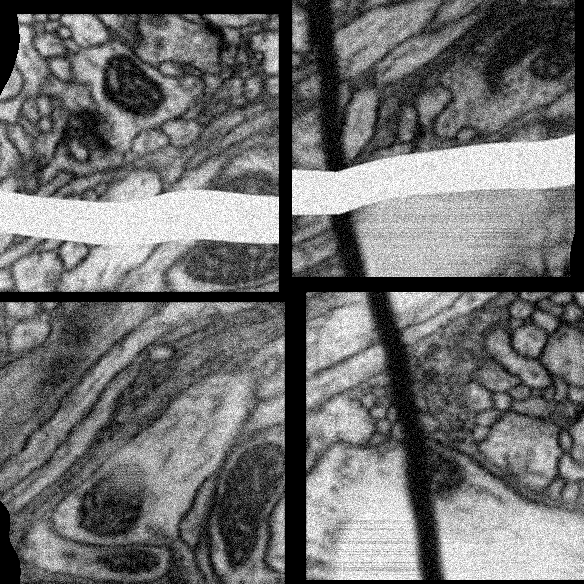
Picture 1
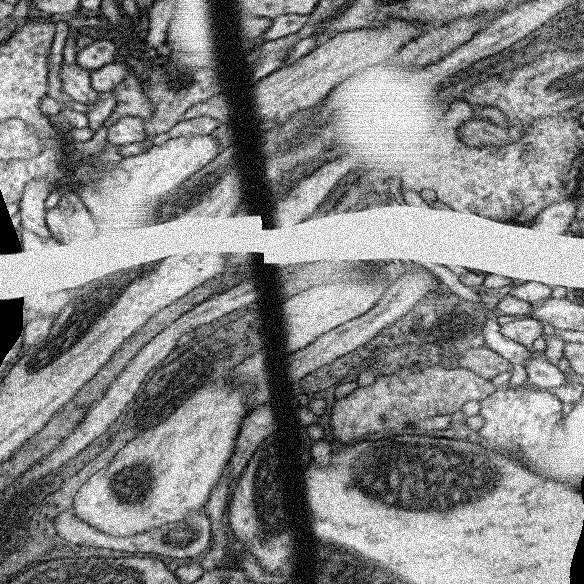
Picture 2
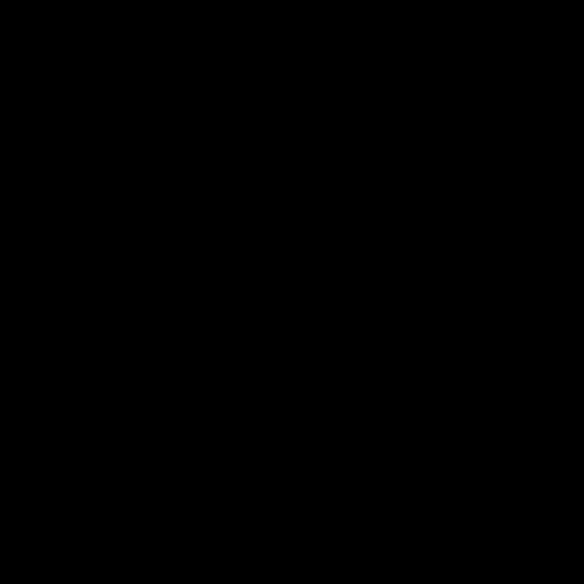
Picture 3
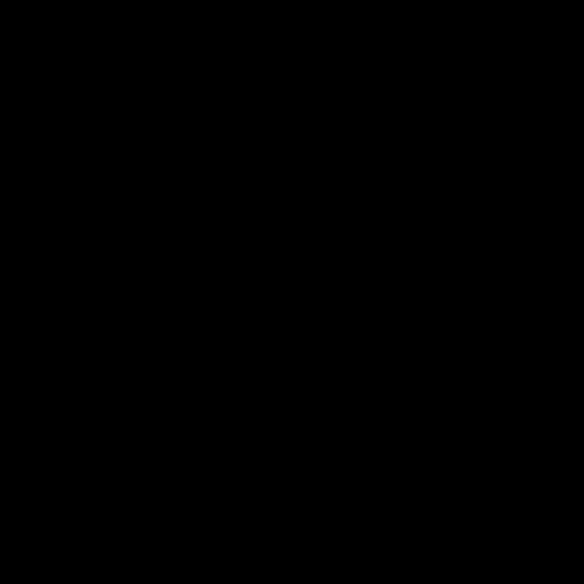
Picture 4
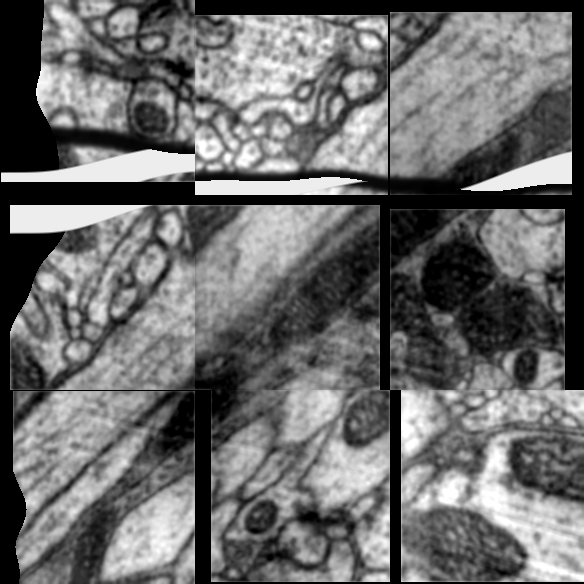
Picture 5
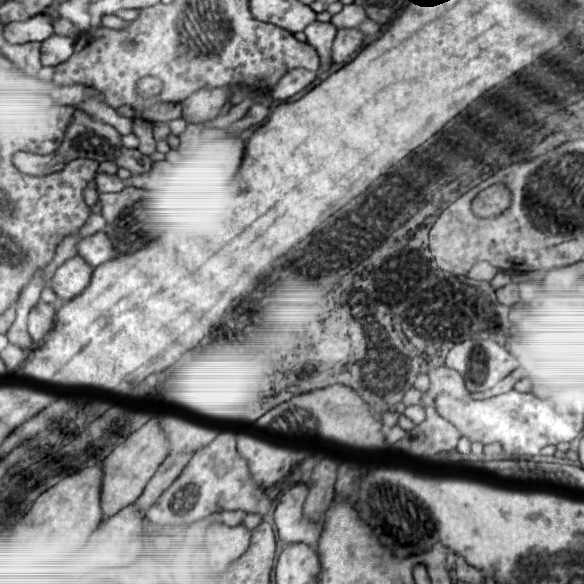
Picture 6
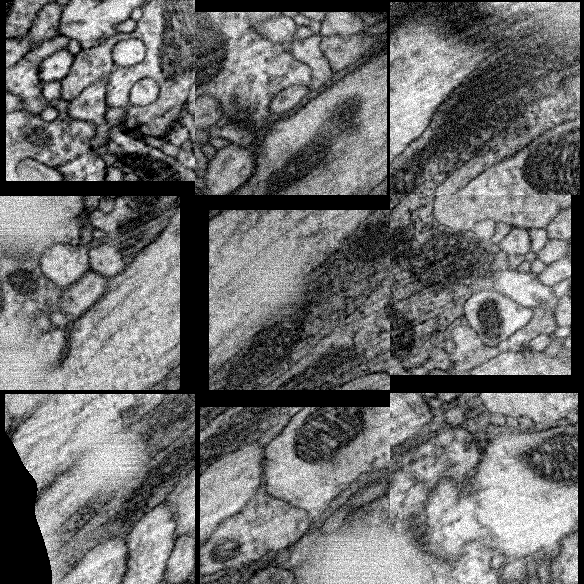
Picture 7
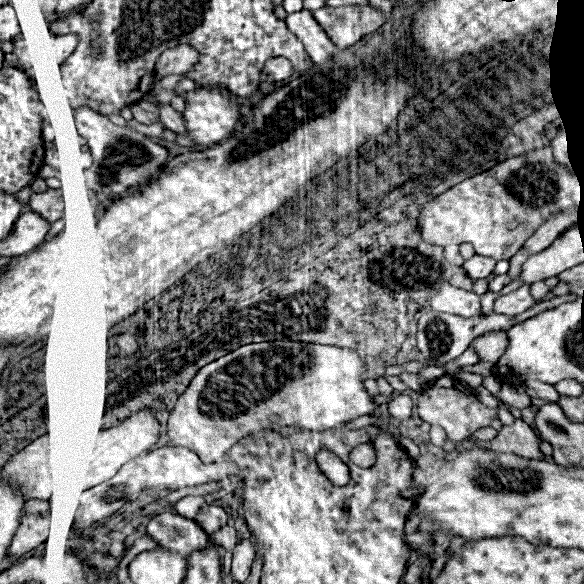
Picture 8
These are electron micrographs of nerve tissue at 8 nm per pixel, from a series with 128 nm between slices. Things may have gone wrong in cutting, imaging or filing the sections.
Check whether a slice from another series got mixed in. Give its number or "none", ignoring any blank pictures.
none

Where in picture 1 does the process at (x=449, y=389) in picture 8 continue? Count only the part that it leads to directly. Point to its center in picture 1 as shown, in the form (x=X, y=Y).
(x=526, y=448)

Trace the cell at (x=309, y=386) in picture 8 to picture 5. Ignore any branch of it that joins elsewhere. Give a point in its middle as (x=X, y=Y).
(x=384, y=428)

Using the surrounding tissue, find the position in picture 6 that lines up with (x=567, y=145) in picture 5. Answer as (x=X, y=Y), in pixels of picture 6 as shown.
(x=512, y=137)

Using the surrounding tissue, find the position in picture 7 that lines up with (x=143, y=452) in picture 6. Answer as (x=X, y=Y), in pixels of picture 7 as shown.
(x=182, y=502)

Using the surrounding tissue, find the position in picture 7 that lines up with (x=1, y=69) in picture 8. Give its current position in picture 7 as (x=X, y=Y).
(x=64, y=114)

